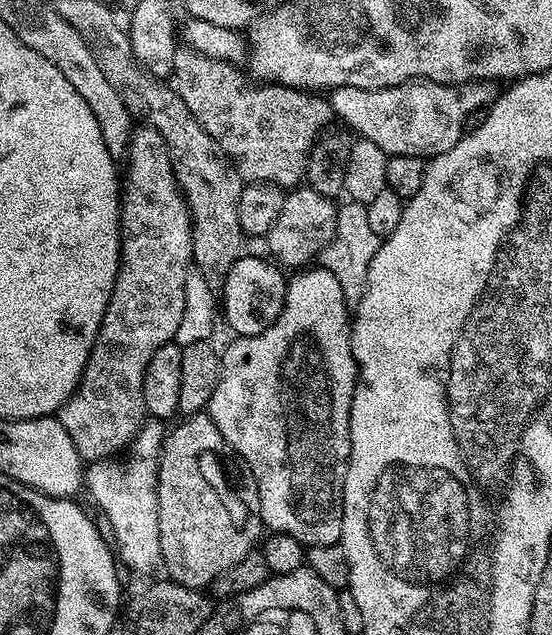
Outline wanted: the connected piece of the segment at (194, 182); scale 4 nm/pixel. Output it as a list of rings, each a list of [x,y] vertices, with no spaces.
[[[132,43],[126,44],[126,90],[122,93],[131,114],[149,123],[166,140],[170,162],[182,196],[190,206],[190,222],[194,225],[192,239],[193,268],[216,295],[221,294],[228,271],[243,256],[244,234],[240,227],[240,195],[243,179],[237,173],[220,144],[200,127],[173,84],[156,78],[133,54]]]

